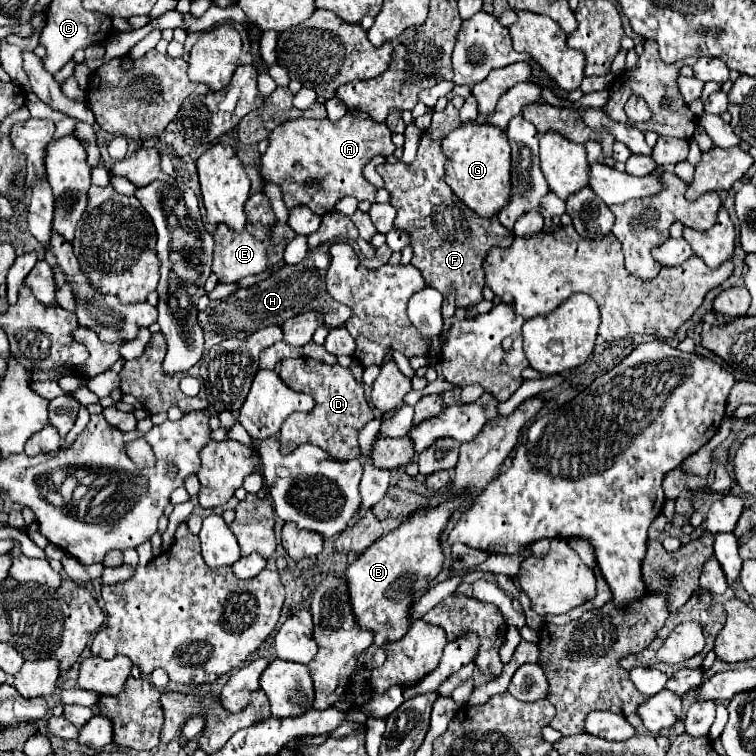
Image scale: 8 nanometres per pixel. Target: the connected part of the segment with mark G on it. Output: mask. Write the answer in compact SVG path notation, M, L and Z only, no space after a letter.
M485 119L461 123L443 139L443 153L449 157L445 181L469 209L481 217L491 217L507 205L511 191L511 147L503 129L497 129Z

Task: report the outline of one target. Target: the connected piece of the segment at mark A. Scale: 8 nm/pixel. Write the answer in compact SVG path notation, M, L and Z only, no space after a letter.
M347 111L335 123L329 119L295 119L271 131L269 147L261 155L261 175L283 189L289 209L303 203L313 213L325 215L347 195L375 203L377 189L363 177L363 167L375 155L393 155L393 151L387 123L379 123L363 111Z

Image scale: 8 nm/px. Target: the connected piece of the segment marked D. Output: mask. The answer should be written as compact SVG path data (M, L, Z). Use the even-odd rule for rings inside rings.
M299 357L299 359L283 359L279 367L279 377L293 389L307 393L315 399L315 407L307 413L293 413L291 419L283 423L283 429L279 433L281 443L281 455L289 455L303 443L317 445L325 449L333 459L357 459L359 445L355 441L357 431L375 417L365 401L363 387L355 381L353 373L347 367L341 365L323 365L321 361L315 361L311 357Z

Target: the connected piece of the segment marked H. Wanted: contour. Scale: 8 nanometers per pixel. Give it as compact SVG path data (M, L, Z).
M329 245L309 251L307 257L297 265L283 265L271 277L251 285L249 289L239 289L225 299L211 301L209 307L197 315L199 327L205 335L204 354L227 337L247 337L259 331L261 325L281 325L285 319L305 311L321 313L327 327L343 325L349 317L349 309L341 303L335 303L325 291L325 265L329 265Z

